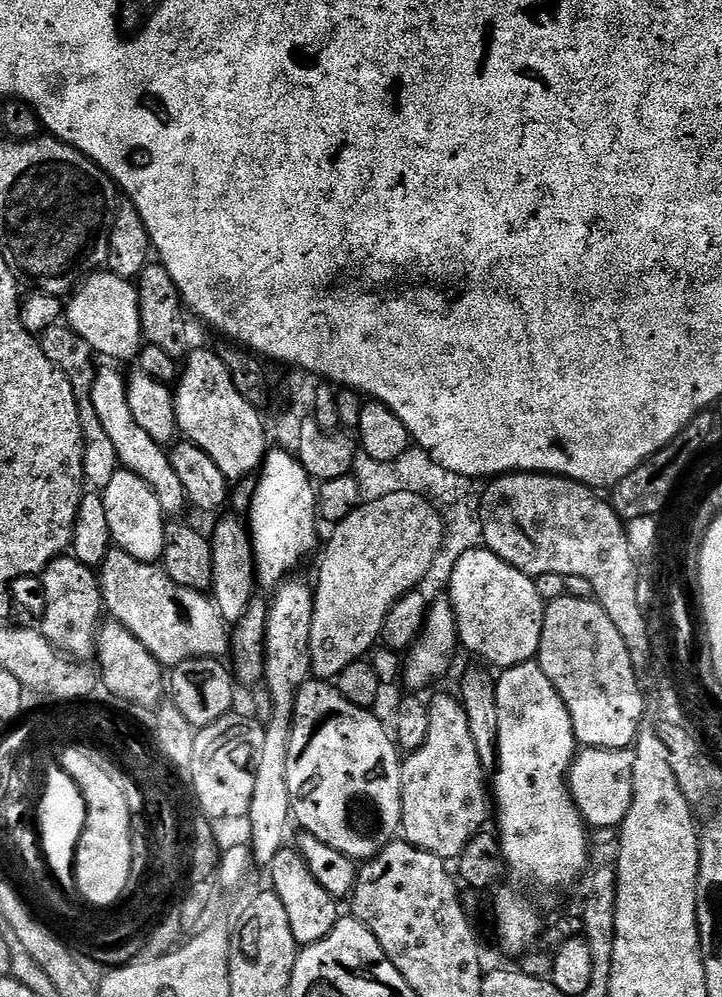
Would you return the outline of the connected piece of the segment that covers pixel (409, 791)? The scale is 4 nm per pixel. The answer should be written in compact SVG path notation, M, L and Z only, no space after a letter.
M455 695L436 696L427 701L430 714L430 734L418 751L411 753L400 765L402 778L402 822L400 830L403 839L416 848L440 856L446 862L452 862L455 856L463 857L467 844L485 827L490 808L490 792L484 781L486 769L478 758L478 746L474 746L474 737L470 734L470 718L463 704Z

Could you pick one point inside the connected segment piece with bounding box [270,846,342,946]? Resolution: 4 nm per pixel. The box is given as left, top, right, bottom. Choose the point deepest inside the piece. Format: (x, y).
(313, 912)

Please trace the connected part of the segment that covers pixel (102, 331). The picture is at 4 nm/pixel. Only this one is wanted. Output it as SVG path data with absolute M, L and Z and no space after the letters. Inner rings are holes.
M110 270L93 272L71 293L66 304L66 320L92 347L93 353L109 356L109 361L135 361L142 347L140 294L131 280L123 280Z

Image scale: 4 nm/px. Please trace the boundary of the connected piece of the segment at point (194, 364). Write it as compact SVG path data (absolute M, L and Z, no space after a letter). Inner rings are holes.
M197 347L188 353L174 395L179 431L214 460L228 482L240 480L251 472L252 475L259 473L270 451L264 433L265 417L256 413L257 405L252 404L247 395L238 390L230 370L215 350L208 349L207 352Z

